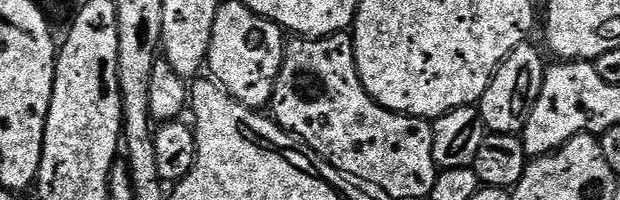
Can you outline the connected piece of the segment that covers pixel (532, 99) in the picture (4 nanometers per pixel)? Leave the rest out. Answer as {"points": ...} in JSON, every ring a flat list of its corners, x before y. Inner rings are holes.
{"points":[[532,41,520,43,502,60,478,104,480,120,491,134,520,135,523,132,526,121,538,101,538,93,542,93,545,70,546,62,544,63,539,49]]}

